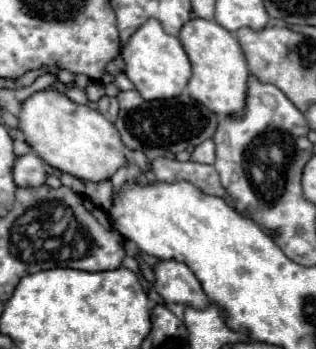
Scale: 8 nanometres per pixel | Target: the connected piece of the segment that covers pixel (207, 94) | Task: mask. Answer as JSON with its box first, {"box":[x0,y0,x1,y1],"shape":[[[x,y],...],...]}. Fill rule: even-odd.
{"box":[181,18,249,116],"shape":[[[193,18],[181,28],[181,44],[191,60],[193,66],[193,76],[187,84],[189,96],[193,100],[205,104],[209,112],[217,112],[217,116],[241,116],[245,112],[245,92],[247,92],[247,82],[249,82],[249,70],[247,70],[247,60],[237,44],[237,38],[221,28],[215,20],[203,20],[203,18]]]}

